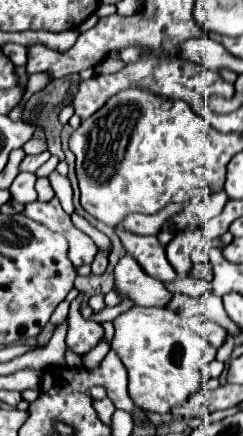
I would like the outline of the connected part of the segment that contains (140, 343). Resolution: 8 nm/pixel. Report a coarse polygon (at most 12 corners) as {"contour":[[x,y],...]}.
{"contour":[[168,307],[114,319],[138,407],[170,413],[202,389],[216,347]]}

